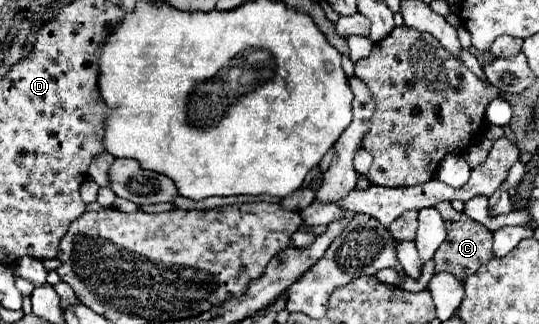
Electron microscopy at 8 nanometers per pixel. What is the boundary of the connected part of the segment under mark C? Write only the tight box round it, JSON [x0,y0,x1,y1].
[435,201,495,281]

